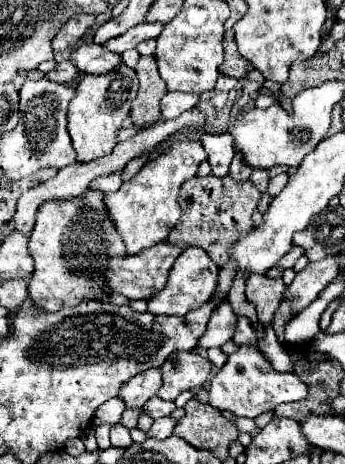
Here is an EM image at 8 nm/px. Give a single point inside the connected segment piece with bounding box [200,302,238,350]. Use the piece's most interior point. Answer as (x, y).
(222, 324)

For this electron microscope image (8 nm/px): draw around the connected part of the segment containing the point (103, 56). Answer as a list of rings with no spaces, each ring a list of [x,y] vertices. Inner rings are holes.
[[[82,44],[74,50],[70,58],[84,74],[104,74],[112,72],[122,64],[122,56],[110,52],[98,44]]]

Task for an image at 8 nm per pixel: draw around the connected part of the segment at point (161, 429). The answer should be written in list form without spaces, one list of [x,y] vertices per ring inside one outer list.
[[[172,416],[156,418],[154,424],[152,424],[152,428],[150,428],[150,432],[148,432],[148,436],[152,436],[152,438],[160,438],[160,440],[162,440],[162,438],[168,438],[168,436],[172,436],[174,426],[176,426],[176,420],[174,420]]]

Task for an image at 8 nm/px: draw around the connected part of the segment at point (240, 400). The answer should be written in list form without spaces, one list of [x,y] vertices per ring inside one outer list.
[[[244,346],[244,348],[238,348],[234,354],[230,354],[226,364],[210,380],[208,404],[218,410],[232,412],[234,416],[258,418],[262,412],[274,410],[278,404],[302,400],[306,392],[308,392],[306,384],[294,372],[282,374],[272,370],[272,366],[262,358],[258,348]]]

